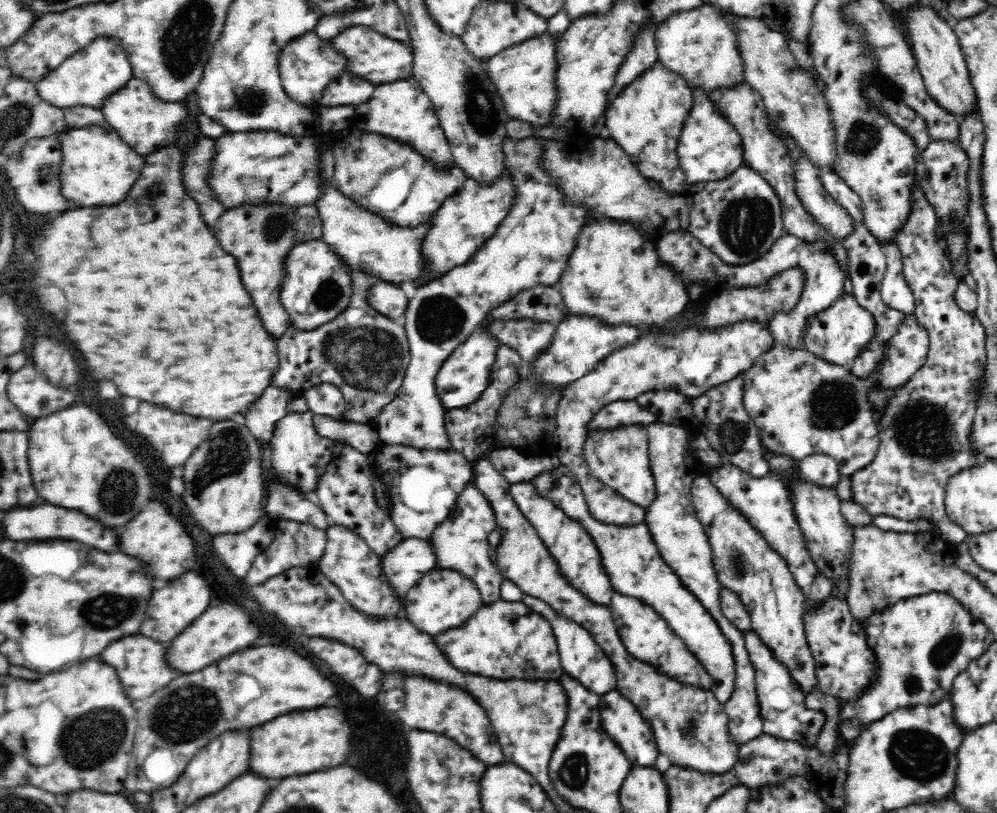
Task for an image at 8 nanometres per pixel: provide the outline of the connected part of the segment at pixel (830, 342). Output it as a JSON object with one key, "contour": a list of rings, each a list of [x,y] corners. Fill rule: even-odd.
{"contour":[[[844,294],[834,306],[808,323],[804,348],[821,360],[848,369],[850,364],[855,363],[868,348],[871,348],[873,340],[876,340],[875,316],[867,308],[862,307],[852,294]]]}

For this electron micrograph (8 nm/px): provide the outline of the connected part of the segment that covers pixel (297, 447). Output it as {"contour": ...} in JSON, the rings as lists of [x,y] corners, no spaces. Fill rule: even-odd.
{"contour":[[[290,411],[274,424],[274,429],[268,441],[270,450],[270,470],[272,479],[280,487],[292,488],[300,495],[314,499],[314,493],[318,489],[318,483],[323,478],[327,468],[331,466],[341,447],[336,439],[320,436],[314,429],[313,412]]]}

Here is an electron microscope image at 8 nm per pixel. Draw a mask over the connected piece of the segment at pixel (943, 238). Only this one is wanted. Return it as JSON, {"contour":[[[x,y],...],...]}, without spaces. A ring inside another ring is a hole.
{"contour":[[[936,137],[936,139],[930,139],[925,147],[924,151],[920,153],[920,158],[917,158],[915,168],[917,185],[937,216],[940,226],[939,242],[942,244],[944,257],[949,262],[949,270],[957,279],[958,284],[963,283],[964,278],[970,274],[968,262],[970,262],[971,255],[971,224],[968,223],[968,218],[970,218],[968,206],[971,203],[971,189],[968,188],[968,176],[971,172],[971,160],[958,140]]]}

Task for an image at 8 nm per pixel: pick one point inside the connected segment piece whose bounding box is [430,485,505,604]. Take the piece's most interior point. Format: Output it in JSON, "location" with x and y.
{"location":[461,541]}

